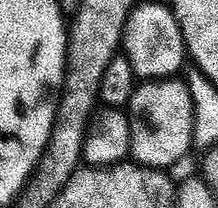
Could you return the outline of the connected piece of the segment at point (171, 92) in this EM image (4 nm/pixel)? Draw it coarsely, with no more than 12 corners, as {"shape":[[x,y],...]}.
{"shape":[[180,79],[137,84],[126,110],[133,162],[171,170],[194,149]]}

